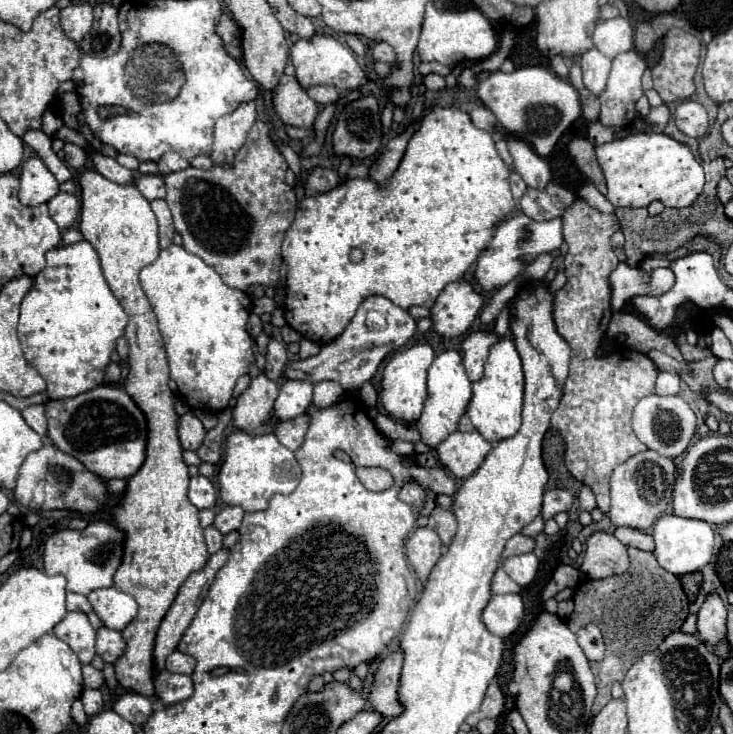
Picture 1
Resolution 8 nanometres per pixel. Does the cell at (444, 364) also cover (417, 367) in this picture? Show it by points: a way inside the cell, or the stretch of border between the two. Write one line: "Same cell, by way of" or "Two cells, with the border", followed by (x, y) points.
Two cells, with the border (414, 423), (420, 418), (424, 402), (428, 397), (427, 373), (438, 352)

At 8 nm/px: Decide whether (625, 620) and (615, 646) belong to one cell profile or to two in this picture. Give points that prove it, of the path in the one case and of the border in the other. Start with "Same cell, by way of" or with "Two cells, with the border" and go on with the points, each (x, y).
Same cell, by way of (621, 635)

